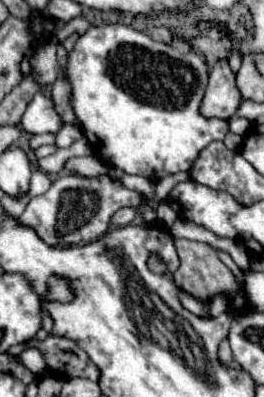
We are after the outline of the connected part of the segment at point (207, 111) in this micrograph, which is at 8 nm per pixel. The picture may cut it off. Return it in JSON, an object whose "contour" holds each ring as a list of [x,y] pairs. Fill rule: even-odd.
{"contour":[[[221,61],[213,65],[203,103],[199,107],[201,115],[207,119],[229,119],[239,107],[239,103],[241,95],[235,87],[235,75],[231,73],[229,63]]]}

